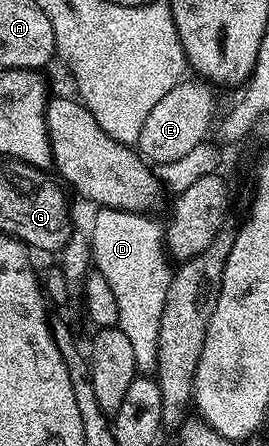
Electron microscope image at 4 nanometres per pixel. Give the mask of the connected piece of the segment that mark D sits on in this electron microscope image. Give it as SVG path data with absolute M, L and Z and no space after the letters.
M122 209L96 210L91 232L92 264L96 272L107 279L119 306L116 328L127 335L135 354L137 372L149 375L157 368L159 347L159 319L163 319L163 303L171 276L171 261L165 248L165 231L162 222L145 217L144 212L128 213Z

